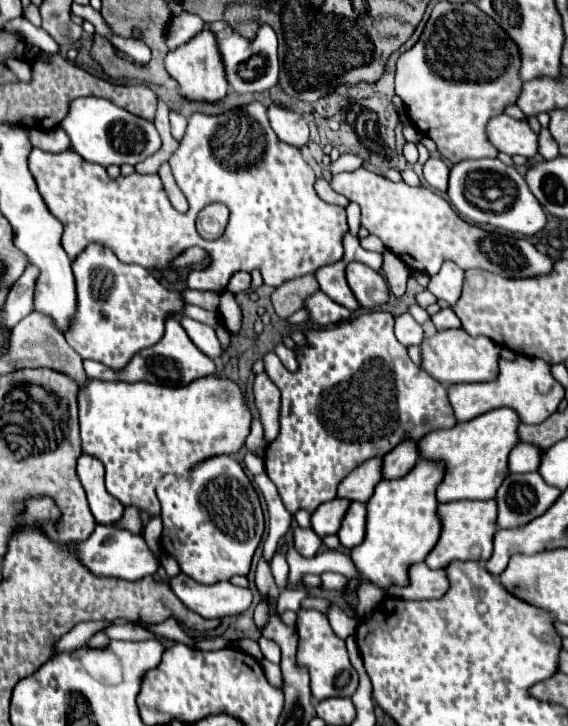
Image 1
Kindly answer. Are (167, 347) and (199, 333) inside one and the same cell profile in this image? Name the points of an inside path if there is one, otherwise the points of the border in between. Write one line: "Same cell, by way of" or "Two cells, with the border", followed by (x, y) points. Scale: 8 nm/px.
Two cells, with the border (179, 319), (182, 328), (186, 330), (190, 340), (206, 356), (209, 356), (214, 361)

